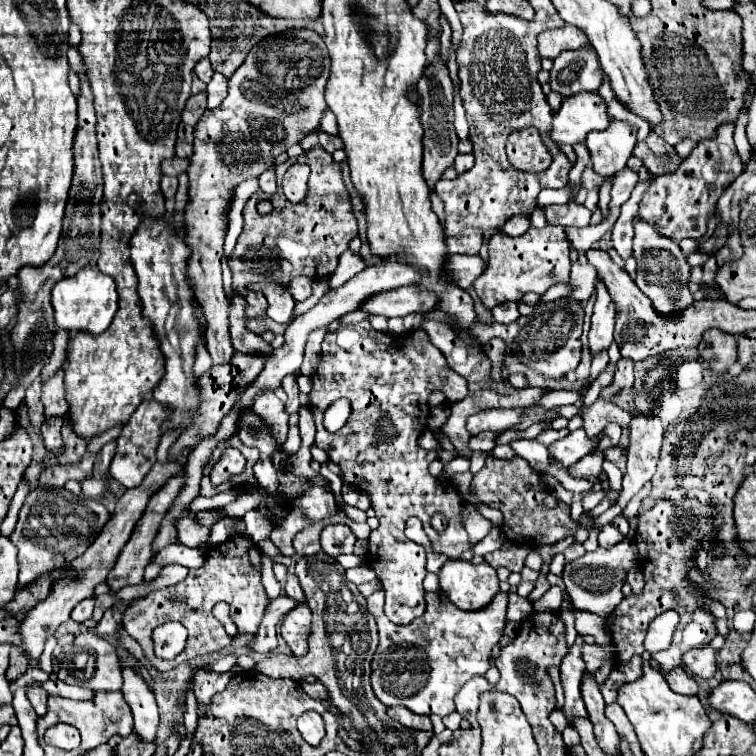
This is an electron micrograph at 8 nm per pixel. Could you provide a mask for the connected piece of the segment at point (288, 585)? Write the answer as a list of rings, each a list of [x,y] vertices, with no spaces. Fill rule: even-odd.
[[[289,572],[289,574],[287,574],[287,582],[285,582],[283,590],[285,590],[285,594],[287,594],[289,598],[295,598],[295,600],[301,600],[301,602],[303,602],[301,584],[299,584],[299,580],[297,580],[297,576],[295,576],[293,572]]]

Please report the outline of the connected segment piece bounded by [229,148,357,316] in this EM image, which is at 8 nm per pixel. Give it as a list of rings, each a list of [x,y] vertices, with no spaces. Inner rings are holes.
[[[313,148],[297,158],[297,162],[305,162],[311,166],[311,180],[309,180],[309,194],[305,202],[291,204],[281,192],[281,176],[291,166],[287,160],[285,164],[277,166],[277,192],[269,196],[273,210],[265,216],[257,212],[257,204],[265,200],[265,194],[259,190],[255,192],[243,208],[243,232],[237,240],[237,246],[229,258],[229,268],[233,274],[233,290],[239,296],[245,296],[249,306],[247,316],[261,314],[267,308],[263,292],[251,294],[243,286],[247,282],[261,282],[267,276],[275,276],[277,282],[289,286],[289,282],[297,276],[307,276],[311,280],[329,276],[339,262],[339,254],[349,248],[349,242],[357,236],[357,220],[351,208],[351,196],[343,184],[341,166],[321,148]],[[283,252],[291,252],[291,260],[283,258]]]

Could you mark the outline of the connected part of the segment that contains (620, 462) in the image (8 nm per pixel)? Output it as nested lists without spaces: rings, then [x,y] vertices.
[[[609,448],[605,450],[605,460],[611,460],[613,464],[617,464],[621,468],[621,472],[625,472],[625,462],[627,462],[627,456],[621,448]]]

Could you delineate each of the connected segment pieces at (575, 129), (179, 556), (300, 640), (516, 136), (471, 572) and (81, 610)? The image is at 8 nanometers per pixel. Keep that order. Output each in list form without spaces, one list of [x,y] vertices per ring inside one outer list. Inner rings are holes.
[[[583,92],[563,98],[561,108],[553,116],[551,138],[557,144],[583,142],[591,130],[609,126],[607,104],[597,92]]]
[[[171,544],[169,548],[161,550],[155,556],[155,562],[159,566],[167,566],[167,564],[181,564],[187,568],[201,568],[205,562],[205,552],[203,550],[193,550],[181,544]]]
[[[299,604],[293,612],[289,612],[283,618],[281,636],[289,644],[289,648],[295,656],[305,656],[307,654],[309,628],[311,628],[311,612],[309,612],[307,604]]]
[[[533,126],[513,130],[509,134],[507,156],[509,156],[511,166],[517,166],[523,172],[543,172],[553,162],[549,150],[541,142],[537,128]]]
[[[451,560],[443,566],[443,570],[439,572],[439,580],[441,580],[441,590],[449,596],[449,600],[461,608],[461,610],[481,610],[485,608],[495,594],[499,592],[499,578],[495,568],[491,568],[487,562],[481,564],[473,564],[473,562],[463,562],[463,560]]]
[[[87,598],[87,600],[83,600],[83,602],[79,602],[75,608],[73,608],[73,612],[71,612],[71,618],[75,620],[75,622],[85,622],[85,620],[89,620],[91,616],[93,616],[93,598]]]

